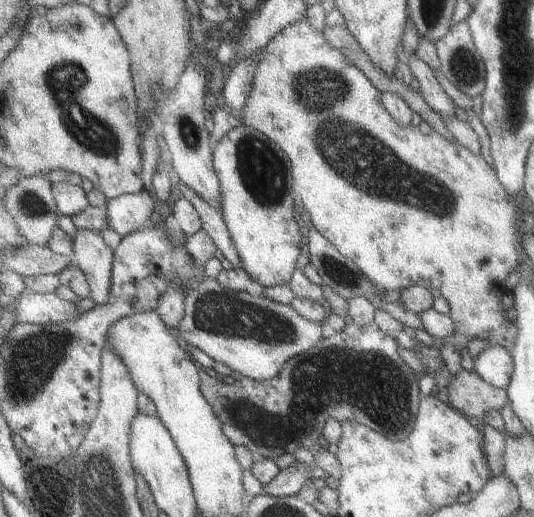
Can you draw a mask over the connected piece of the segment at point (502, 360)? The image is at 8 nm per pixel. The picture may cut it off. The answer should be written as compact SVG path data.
M487 345L473 358L473 370L479 378L500 389L506 389L513 374L513 358L503 346Z

